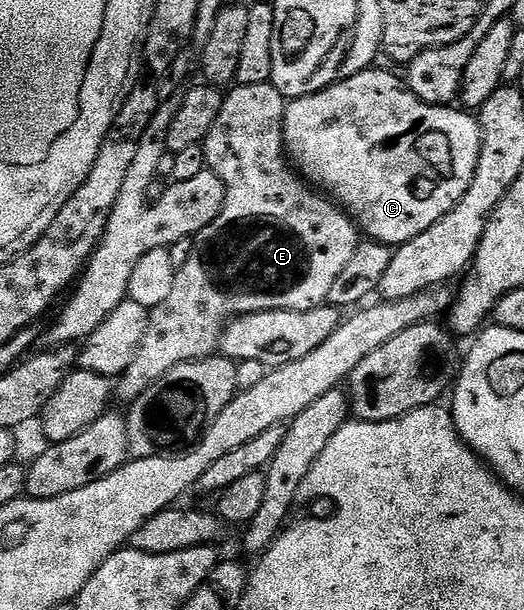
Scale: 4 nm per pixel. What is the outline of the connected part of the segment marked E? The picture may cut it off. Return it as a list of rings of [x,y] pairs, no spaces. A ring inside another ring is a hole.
[[[271,83],[267,85],[237,85],[233,87],[230,93],[228,91],[224,94],[222,109],[203,142],[206,170],[215,174],[225,188],[223,211],[219,211],[219,215],[215,215],[215,223],[207,223],[207,227],[203,227],[203,231],[199,231],[197,236],[192,238],[193,246],[187,263],[177,269],[175,284],[171,286],[171,292],[167,295],[167,299],[163,299],[163,303],[159,303],[159,307],[149,310],[147,335],[143,335],[143,343],[139,343],[139,351],[135,351],[135,359],[131,359],[131,367],[127,367],[125,374],[116,382],[115,397],[118,402],[120,400],[125,401],[124,403],[136,401],[139,395],[143,395],[143,391],[147,391],[147,387],[151,387],[151,383],[155,383],[163,375],[167,375],[167,371],[171,371],[171,367],[175,367],[179,363],[198,361],[204,357],[214,356],[221,344],[221,336],[225,333],[225,326],[234,317],[242,317],[244,313],[258,313],[272,309],[311,311],[315,307],[326,304],[331,295],[331,286],[335,284],[335,278],[342,273],[343,267],[347,267],[351,255],[355,255],[355,247],[359,244],[359,230],[353,218],[328,196],[322,195],[316,188],[306,184],[295,172],[294,166],[285,152],[283,119],[285,118],[286,104],[285,96]]]

